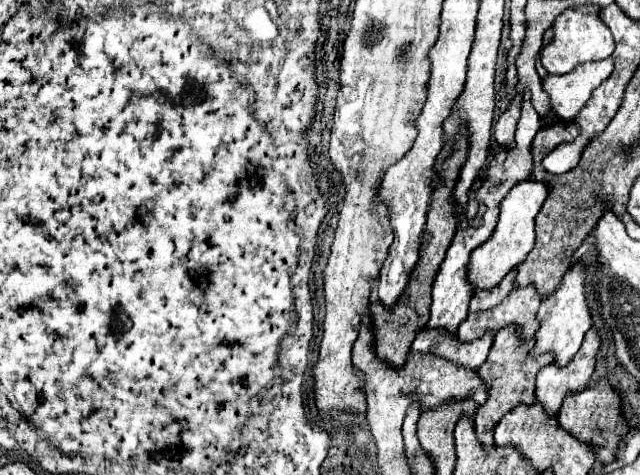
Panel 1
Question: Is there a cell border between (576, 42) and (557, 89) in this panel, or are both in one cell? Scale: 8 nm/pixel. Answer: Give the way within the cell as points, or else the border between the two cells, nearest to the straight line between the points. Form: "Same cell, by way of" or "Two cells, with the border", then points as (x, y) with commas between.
Two cells, with the border (549, 74), (568, 74), (578, 64), (595, 63), (595, 61), (612, 57)

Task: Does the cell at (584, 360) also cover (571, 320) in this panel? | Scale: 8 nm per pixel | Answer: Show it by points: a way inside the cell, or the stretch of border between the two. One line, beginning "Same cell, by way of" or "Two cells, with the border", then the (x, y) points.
Two cells, with the border (551, 365), (558, 368), (567, 366), (570, 360), (578, 353), (584, 341), (584, 336), (592, 329)

